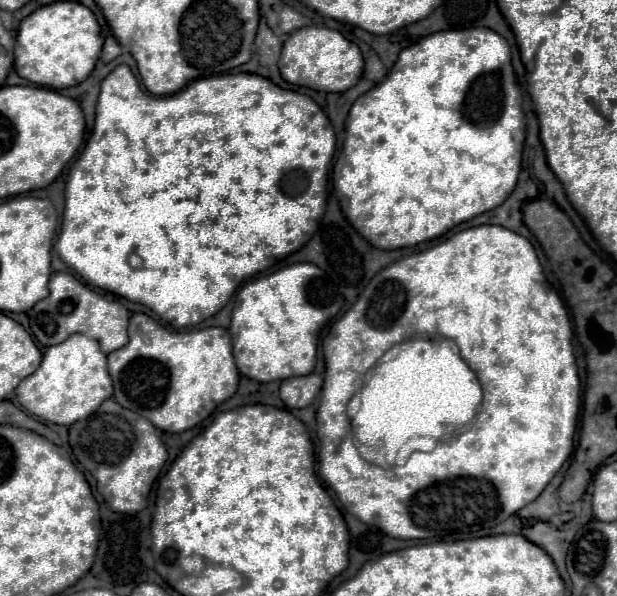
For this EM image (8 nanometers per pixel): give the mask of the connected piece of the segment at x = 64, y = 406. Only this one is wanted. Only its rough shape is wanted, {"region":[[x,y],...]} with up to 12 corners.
{"region":[[74,334],[18,384],[32,416],[70,426],[112,398],[98,340]]}

